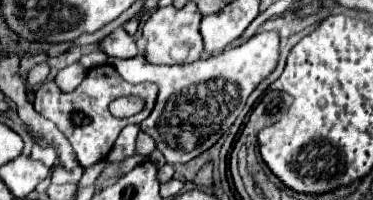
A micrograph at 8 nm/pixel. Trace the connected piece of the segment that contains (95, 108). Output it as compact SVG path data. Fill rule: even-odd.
M102 65L102 67L94 67L88 71L88 75L84 77L84 81L72 91L72 93L62 93L56 83L46 81L40 85L40 89L36 91L36 101L34 101L34 109L54 121L58 125L58 129L68 137L68 141L72 143L78 163L86 169L94 163L100 163L112 149L116 137L120 135L122 127L126 127L128 123L138 123L142 119L146 119L154 107L156 101L156 87L152 87L152 83L140 83L140 85L132 85L124 79L120 79L118 71L110 65ZM136 95L140 99L144 99L144 109L128 119L116 119L112 117L112 113L108 111L108 103L118 99L118 97L130 97Z

